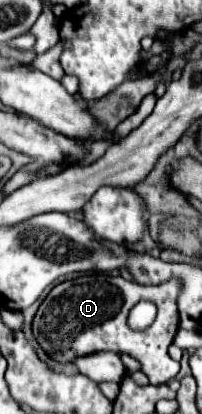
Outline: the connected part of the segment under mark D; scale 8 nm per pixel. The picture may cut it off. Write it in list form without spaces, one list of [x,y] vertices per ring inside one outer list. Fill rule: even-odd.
[[[80,275],[72,281],[56,285],[48,297],[42,301],[32,329],[34,337],[42,349],[62,363],[72,363],[74,357],[88,355],[94,351],[116,351],[128,353],[142,365],[142,373],[148,375],[152,385],[162,385],[172,381],[180,363],[170,359],[168,347],[178,331],[178,295],[182,293],[180,279],[168,279],[160,285],[138,285],[136,281],[126,281],[112,275]],[[141,300],[153,302],[157,307],[156,321],[146,331],[132,331],[126,325],[128,311]]]

